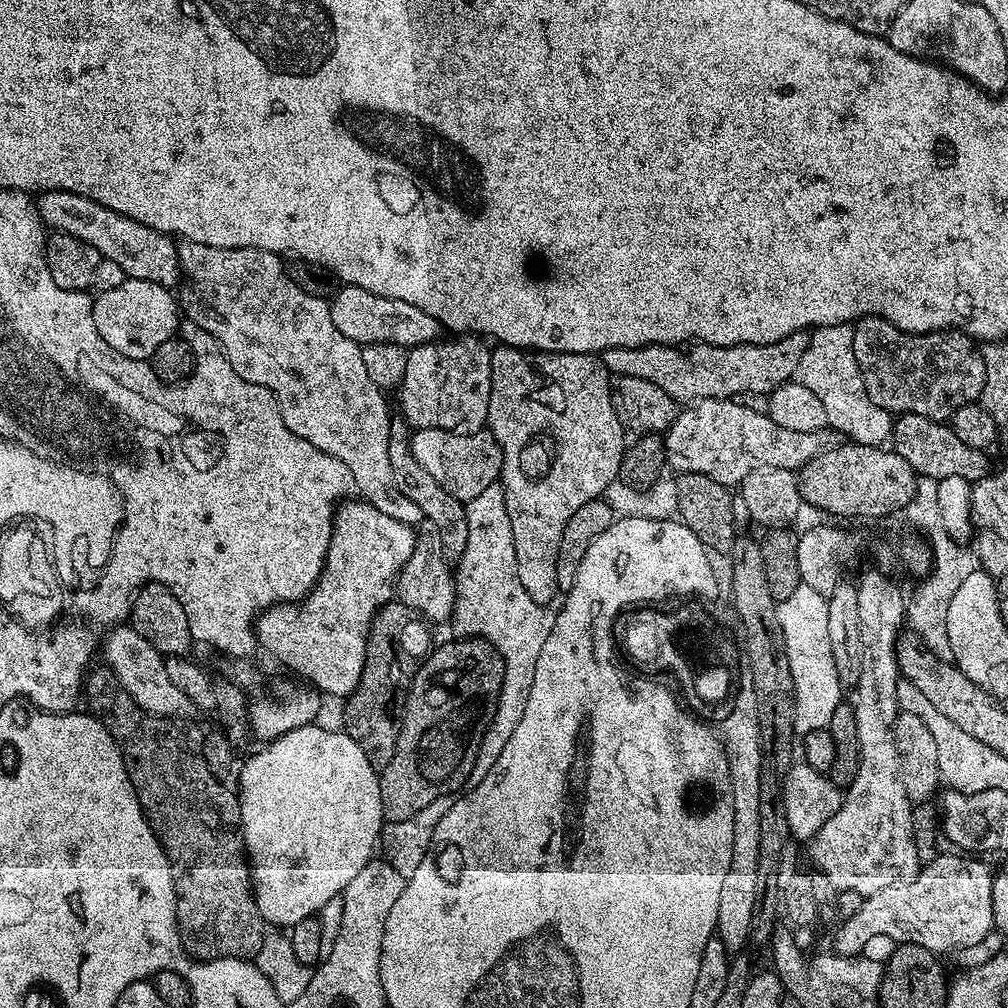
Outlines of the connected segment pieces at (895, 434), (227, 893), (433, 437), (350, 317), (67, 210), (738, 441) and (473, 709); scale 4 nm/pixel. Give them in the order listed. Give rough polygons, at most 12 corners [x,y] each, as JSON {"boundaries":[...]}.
{"boundaries":[[[893,419],[891,451],[932,482],[989,475],[981,449],[947,423]],[[107,666],[87,711],[120,747],[168,855],[197,961],[252,960],[240,797],[202,732],[155,716]],[[418,428],[412,453],[461,502],[497,483],[491,432]],[[337,287],[328,309],[338,331],[361,346],[411,350],[441,339],[418,306]],[[73,192],[39,193],[52,232],[129,280],[181,283],[177,241]],[[698,400],[663,433],[677,473],[739,486],[803,468],[820,432],[730,400]],[[437,643],[379,773],[385,821],[459,793],[496,713],[498,650]]]}

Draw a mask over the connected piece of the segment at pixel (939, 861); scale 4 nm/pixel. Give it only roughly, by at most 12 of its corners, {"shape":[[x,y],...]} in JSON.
{"shape":[[936,856],[839,921],[943,954],[994,932],[993,865]]}

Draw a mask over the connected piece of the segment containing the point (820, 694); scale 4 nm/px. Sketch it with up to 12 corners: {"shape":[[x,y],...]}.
{"shape":[[800,583],[778,626],[796,731],[827,728],[842,703],[828,596]]}

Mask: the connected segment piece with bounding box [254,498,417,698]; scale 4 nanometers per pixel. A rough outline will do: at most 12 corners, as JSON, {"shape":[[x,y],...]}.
{"shape":[[363,498],[336,509],[316,585],[259,647],[325,697],[360,685],[372,620],[416,548]]}

